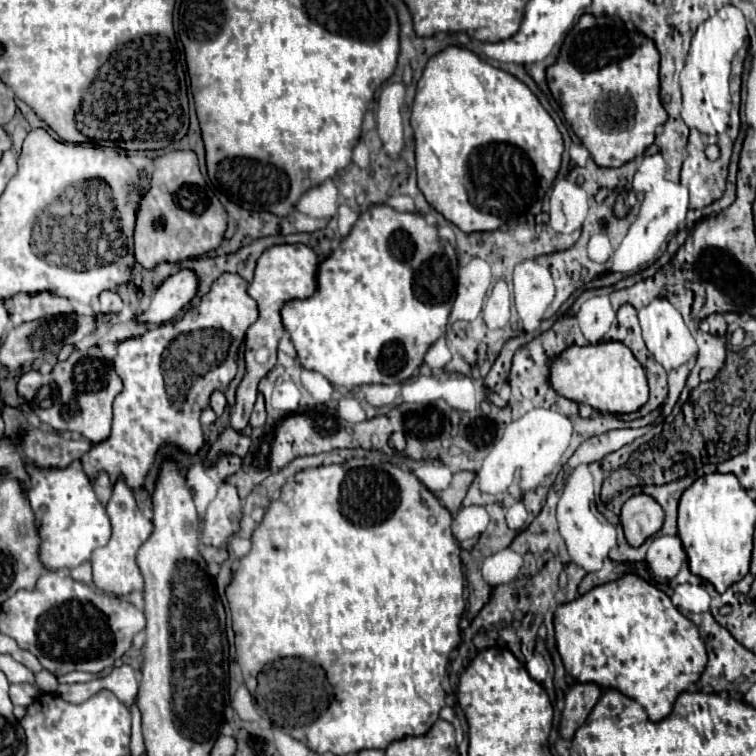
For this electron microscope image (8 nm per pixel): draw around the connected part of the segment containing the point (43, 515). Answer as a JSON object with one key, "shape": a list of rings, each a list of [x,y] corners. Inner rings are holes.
{"shape":[[[77,460],[63,470],[39,470],[27,464],[27,472],[31,474],[31,490],[27,492],[27,498],[31,500],[35,522],[39,526],[41,558],[45,568],[75,568],[87,562],[95,548],[107,544],[111,536],[111,524],[105,508],[99,504],[93,492],[87,474],[81,468],[81,462]]]}

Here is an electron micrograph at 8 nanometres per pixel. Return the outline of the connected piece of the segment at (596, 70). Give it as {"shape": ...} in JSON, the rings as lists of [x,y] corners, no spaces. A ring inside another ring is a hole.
{"shape":[[[583,14],[583,18],[579,18],[579,22],[571,28],[571,34],[567,34],[557,62],[547,68],[547,82],[549,82],[549,90],[551,90],[553,98],[557,98],[557,102],[561,104],[565,120],[571,124],[573,132],[583,142],[583,146],[591,152],[591,158],[599,166],[615,168],[615,166],[621,166],[623,162],[629,162],[631,158],[641,156],[653,144],[657,126],[667,122],[667,112],[665,112],[665,108],[661,104],[661,96],[659,96],[659,52],[655,50],[655,44],[647,36],[627,30],[625,24],[605,24],[605,16],[597,18],[591,14]],[[605,90],[627,92],[631,96],[631,100],[635,102],[635,120],[629,130],[603,132],[597,126],[593,108],[595,108],[595,100]]]}

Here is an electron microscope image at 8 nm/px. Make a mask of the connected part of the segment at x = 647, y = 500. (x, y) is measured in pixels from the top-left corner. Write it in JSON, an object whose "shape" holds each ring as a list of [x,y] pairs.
{"shape":[[[647,494],[631,496],[621,510],[621,526],[631,546],[641,546],[663,526],[663,508]]]}

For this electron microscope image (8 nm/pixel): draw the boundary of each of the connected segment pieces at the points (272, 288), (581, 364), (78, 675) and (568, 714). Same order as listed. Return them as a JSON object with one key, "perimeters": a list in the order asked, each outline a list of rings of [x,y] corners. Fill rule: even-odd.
{"perimeters":[[[[277,244],[267,248],[261,258],[257,260],[257,268],[255,268],[255,278],[249,284],[249,296],[257,300],[259,306],[259,318],[257,322],[247,330],[247,338],[245,338],[245,360],[247,360],[247,374],[243,378],[243,382],[237,388],[237,402],[231,410],[231,428],[237,432],[243,432],[249,426],[249,416],[253,412],[253,404],[257,398],[257,384],[259,380],[275,366],[277,362],[277,344],[283,336],[283,324],[281,324],[281,316],[279,310],[287,300],[293,298],[309,298],[313,296],[315,288],[317,288],[317,264],[319,258],[315,254],[313,248],[305,246],[305,244]],[[265,352],[265,358],[261,358],[259,354]]],[[[623,342],[571,346],[571,350],[565,350],[555,362],[551,362],[551,386],[555,386],[565,398],[589,404],[603,414],[635,412],[649,398],[645,370]]],[[[69,672],[69,674],[63,674],[63,676],[57,676],[59,682],[89,682],[91,678],[99,678],[99,676],[105,676],[105,672],[99,672],[99,674],[87,674],[87,672]]],[[[573,684],[565,696],[565,708],[561,714],[559,732],[565,740],[571,740],[575,730],[587,720],[593,706],[601,696],[601,688],[597,684]]]]}

